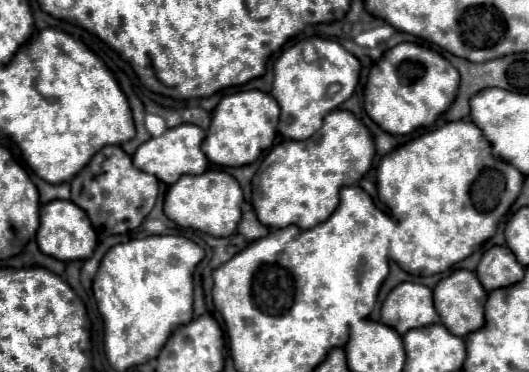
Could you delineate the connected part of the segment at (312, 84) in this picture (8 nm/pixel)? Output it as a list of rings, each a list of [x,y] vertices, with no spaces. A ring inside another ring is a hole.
[[[311,37],[286,48],[274,64],[272,96],[280,106],[278,132],[290,140],[310,138],[316,130],[320,130],[324,116],[352,96],[360,68],[356,56],[328,38]],[[314,56],[317,56],[316,60]]]

